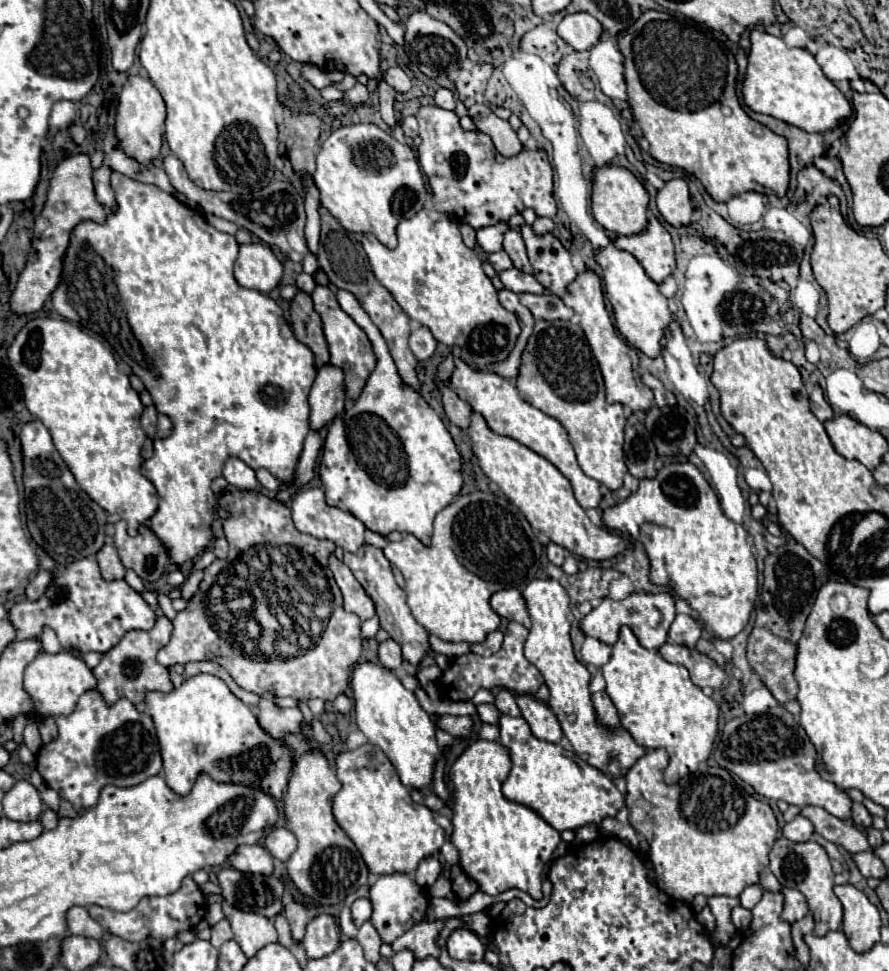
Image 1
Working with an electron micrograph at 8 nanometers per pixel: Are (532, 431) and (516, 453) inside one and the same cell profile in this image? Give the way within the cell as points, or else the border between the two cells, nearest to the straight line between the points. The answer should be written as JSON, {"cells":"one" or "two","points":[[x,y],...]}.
{"cells":"two","points":[[488,425],[492,432],[517,440],[520,444],[524,444],[526,448],[530,448],[536,454],[546,458],[548,462],[551,462],[556,467]]}

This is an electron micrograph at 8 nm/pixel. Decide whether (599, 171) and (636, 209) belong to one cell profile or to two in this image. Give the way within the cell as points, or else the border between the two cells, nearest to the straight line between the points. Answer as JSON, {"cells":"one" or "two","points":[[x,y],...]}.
{"cells":"one","points":[[627,185],[636,206]]}

